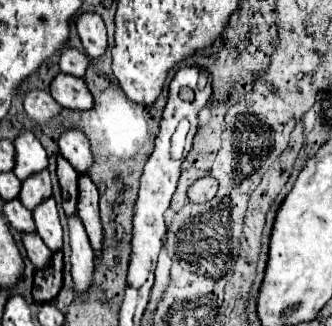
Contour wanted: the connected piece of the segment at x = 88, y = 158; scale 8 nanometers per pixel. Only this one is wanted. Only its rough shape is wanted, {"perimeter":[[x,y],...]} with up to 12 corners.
{"perimeter":[[66,128],[58,146],[76,172],[88,172],[92,152],[86,134]]}

